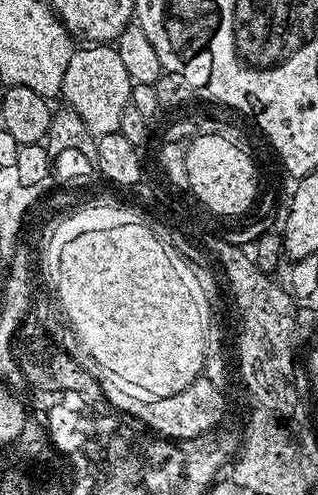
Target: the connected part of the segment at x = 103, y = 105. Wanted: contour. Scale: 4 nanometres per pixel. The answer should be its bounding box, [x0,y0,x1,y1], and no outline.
[59,43,133,136]

